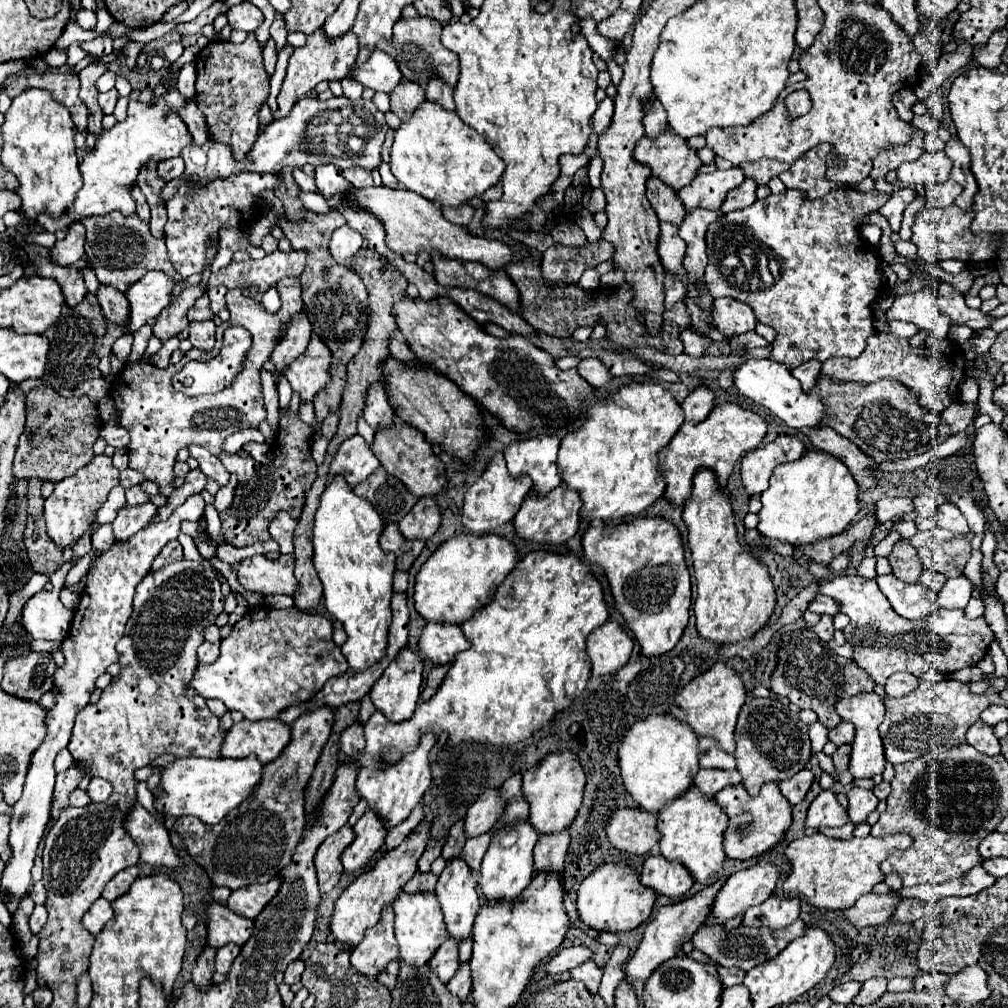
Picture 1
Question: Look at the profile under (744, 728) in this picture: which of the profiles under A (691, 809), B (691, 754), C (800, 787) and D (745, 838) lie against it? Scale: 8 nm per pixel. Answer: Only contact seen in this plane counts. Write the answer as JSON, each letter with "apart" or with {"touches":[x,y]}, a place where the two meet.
{"A":"apart","B":"apart","C":{"touches":[792,775]},"D":{"touches":[759,790]}}

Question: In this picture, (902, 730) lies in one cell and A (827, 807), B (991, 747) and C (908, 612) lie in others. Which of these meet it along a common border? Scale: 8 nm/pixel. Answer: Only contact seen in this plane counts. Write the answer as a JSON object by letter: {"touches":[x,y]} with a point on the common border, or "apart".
{"A":"apart","B":{"touches":[968,729]},"C":"apart"}

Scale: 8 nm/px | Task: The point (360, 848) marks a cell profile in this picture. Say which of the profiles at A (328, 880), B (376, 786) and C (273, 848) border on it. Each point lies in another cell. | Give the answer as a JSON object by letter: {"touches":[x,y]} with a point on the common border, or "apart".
{"A":{"touches":[345,848]},"B":{"touches":[378,819]},"C":"apart"}

